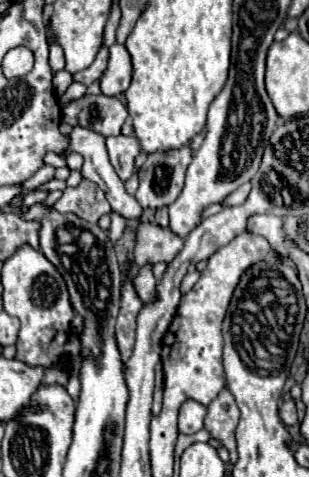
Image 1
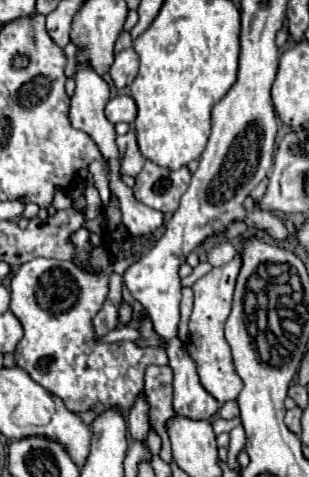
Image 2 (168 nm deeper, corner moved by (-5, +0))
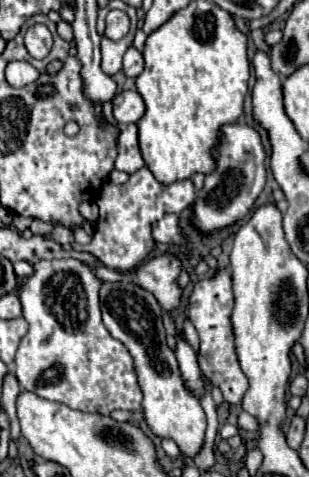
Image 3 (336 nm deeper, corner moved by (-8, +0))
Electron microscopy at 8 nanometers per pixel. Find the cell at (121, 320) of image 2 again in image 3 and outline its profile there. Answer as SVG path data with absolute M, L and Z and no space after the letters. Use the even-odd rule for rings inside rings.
M132 281L104 283L100 289L100 305L102 305L102 321L110 335L122 341L134 357L138 383L144 393L144 419L150 431L160 439L172 439L180 451L194 459L198 451L204 447L206 437L206 415L200 401L190 395L184 387L184 381L178 371L176 357L172 349L166 345L164 325L162 325L162 309L158 301Z

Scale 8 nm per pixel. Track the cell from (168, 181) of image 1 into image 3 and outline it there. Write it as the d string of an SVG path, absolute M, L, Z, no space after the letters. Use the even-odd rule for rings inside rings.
M142 167L140 171L130 175L130 179L124 185L116 185L116 183L108 181L102 187L102 191L98 195L100 217L96 221L94 237L88 245L78 245L71 230L63 226L54 228L52 238L60 244L67 244L68 241L72 248L78 249L78 251L92 253L94 257L98 257L98 261L102 265L106 265L110 269L130 271L154 247L154 239L150 233L152 223L162 219L166 213L182 213L186 207L192 205L194 197L196 197L196 189L194 189L194 183L190 179L164 185L152 175L152 171L148 167Z

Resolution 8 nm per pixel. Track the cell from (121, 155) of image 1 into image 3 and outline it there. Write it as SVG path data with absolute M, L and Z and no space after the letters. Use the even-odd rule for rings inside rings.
M126 125L120 129L118 135L118 157L116 157L116 165L118 171L126 171L128 175L136 173L138 169L144 167L144 159L140 155L138 149L138 129L136 125Z

